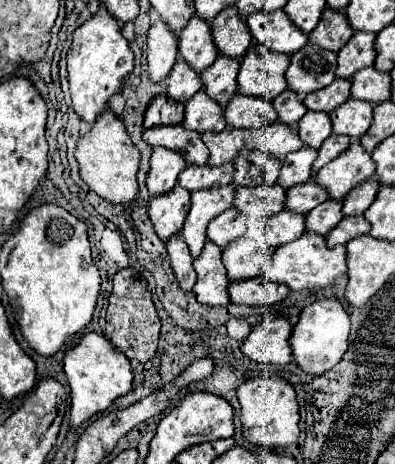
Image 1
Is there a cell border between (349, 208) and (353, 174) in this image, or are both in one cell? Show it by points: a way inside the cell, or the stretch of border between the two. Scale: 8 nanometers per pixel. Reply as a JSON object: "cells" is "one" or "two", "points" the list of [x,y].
{"cells":"two","points":[[342,202],[345,199],[345,195],[348,195],[351,189],[354,189],[367,179],[374,178]]}

